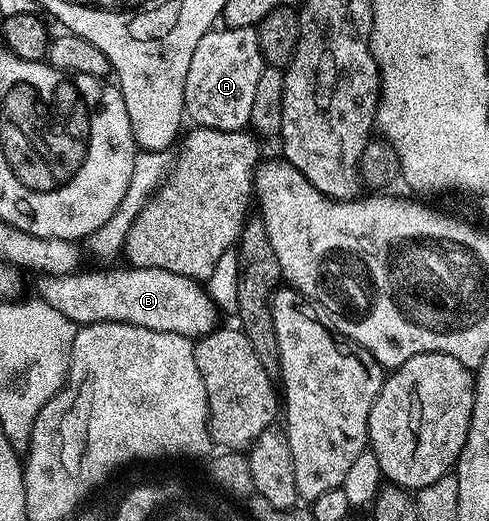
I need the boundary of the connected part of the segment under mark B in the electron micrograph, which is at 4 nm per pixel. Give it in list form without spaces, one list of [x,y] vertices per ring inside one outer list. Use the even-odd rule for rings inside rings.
[[[133,266],[125,269],[92,270],[89,274],[77,272],[62,276],[39,275],[35,279],[37,281],[36,290],[40,293],[39,301],[50,308],[58,308],[58,312],[62,312],[62,316],[66,316],[66,320],[76,323],[77,327],[98,324],[99,322],[125,322],[158,332],[174,332],[193,340],[217,329],[217,311],[212,305],[212,299],[208,297],[207,289],[197,279],[178,276],[174,272],[166,272],[162,268]]]

